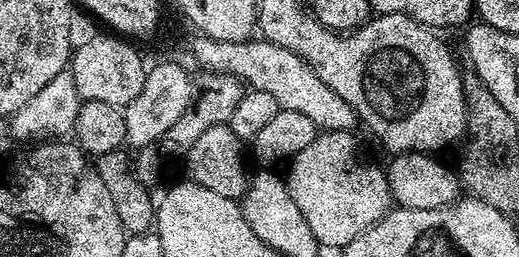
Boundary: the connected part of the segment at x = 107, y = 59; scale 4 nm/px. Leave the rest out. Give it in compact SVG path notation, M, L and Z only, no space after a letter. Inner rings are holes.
M111 33L96 34L73 49L70 71L77 94L82 100L102 101L119 108L126 107L144 87L146 65L131 41Z

